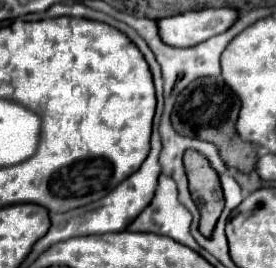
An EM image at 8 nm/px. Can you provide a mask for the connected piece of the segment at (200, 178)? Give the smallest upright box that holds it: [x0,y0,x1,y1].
[183,151,225,237]

